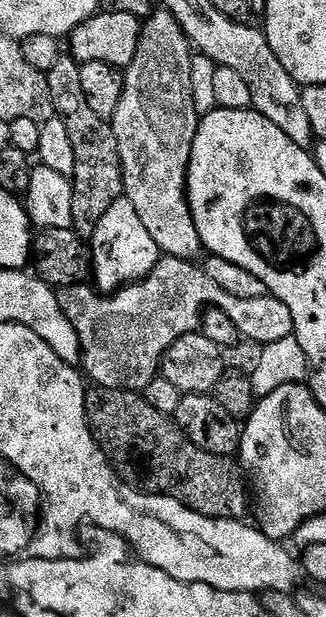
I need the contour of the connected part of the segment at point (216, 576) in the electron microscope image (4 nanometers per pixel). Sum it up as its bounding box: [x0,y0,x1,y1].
[204,517,302,595]

